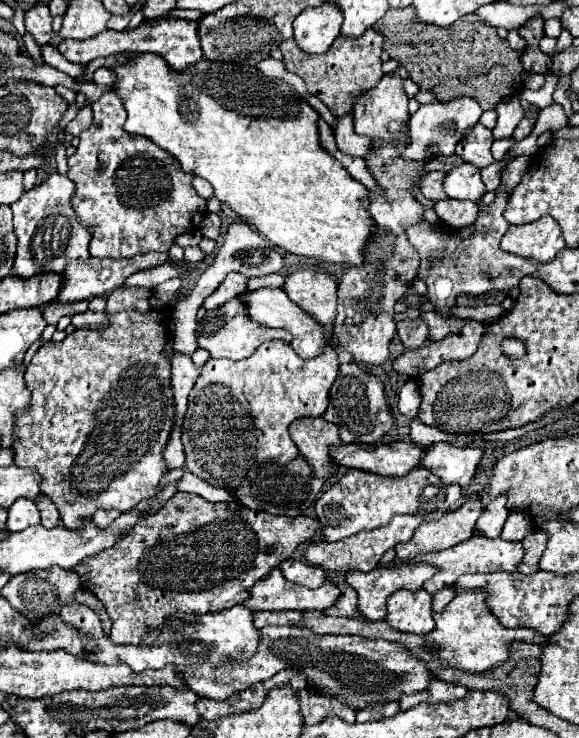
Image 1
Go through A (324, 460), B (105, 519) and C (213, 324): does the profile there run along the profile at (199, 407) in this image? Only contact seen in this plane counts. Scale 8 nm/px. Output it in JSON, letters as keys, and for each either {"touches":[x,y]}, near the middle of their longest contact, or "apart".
{"A":{"touches":[290,425]},"B":"apart","C":{"touches":[253,352]}}

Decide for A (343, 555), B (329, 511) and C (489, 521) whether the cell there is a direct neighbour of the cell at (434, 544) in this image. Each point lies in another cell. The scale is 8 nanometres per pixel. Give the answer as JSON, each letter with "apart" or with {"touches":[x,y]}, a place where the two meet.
{"A":{"touches":[411,536]},"B":{"touches":[444,515]},"C":{"touches":[478,517]}}

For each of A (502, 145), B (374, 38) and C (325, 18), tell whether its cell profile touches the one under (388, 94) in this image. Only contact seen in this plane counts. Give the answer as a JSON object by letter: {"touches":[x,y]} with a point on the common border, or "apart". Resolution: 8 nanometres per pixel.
{"A":"apart","B":{"touches":[363,93]},"C":"apart"}

